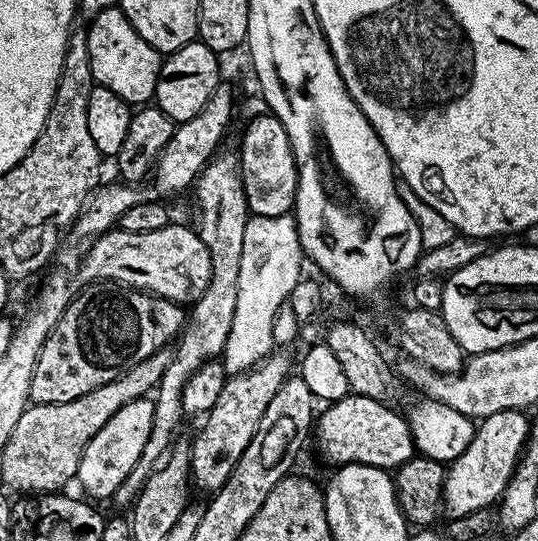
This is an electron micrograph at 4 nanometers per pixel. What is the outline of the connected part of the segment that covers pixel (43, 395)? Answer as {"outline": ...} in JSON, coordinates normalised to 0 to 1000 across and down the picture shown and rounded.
{"outline":[[[165,523],[145,532],[110,597],[80,634],[80,649],[72,649],[58,701],[56,743],[63,749],[132,745],[132,738],[147,738],[147,730],[162,730],[162,723],[177,723],[177,715],[206,708],[206,701],[229,693],[229,686],[251,678],[251,671],[309,643],[335,617],[348,591],[346,573],[336,571],[342,569],[331,558],[217,523]]]}

